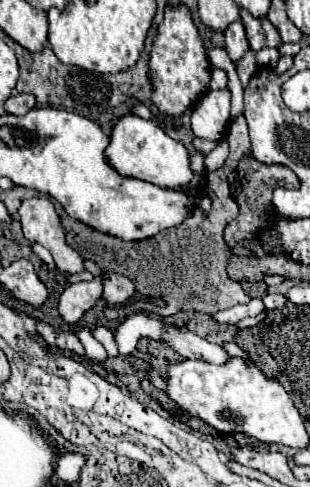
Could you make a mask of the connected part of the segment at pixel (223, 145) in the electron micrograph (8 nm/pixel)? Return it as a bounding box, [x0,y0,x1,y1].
[205,139,229,171]

